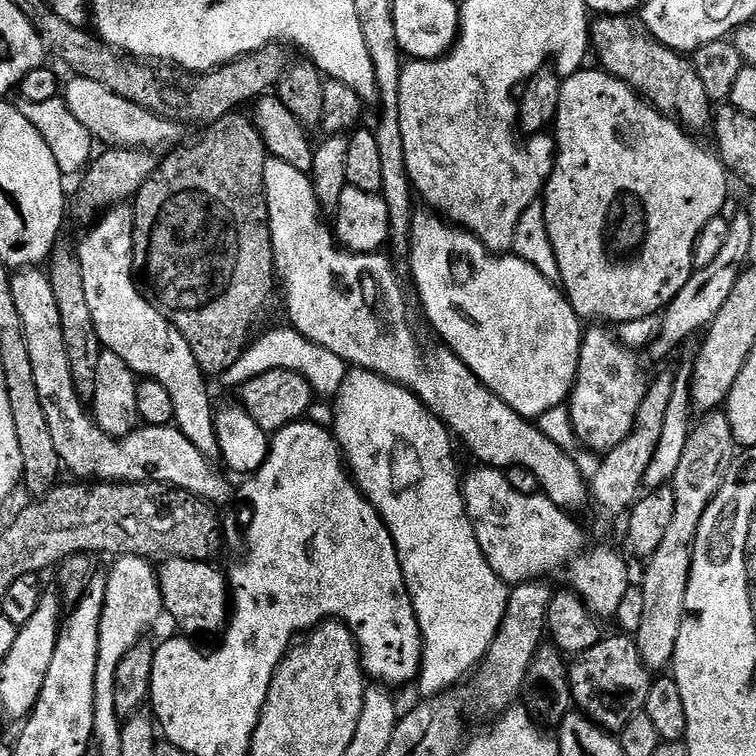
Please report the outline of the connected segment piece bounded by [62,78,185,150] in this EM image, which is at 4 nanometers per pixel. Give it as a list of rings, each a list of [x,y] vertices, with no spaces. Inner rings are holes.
[[[72,78],[62,88],[62,98],[66,106],[70,106],[70,112],[86,130],[90,130],[93,141],[104,143],[104,146],[118,148],[142,148],[145,150],[172,150],[181,143],[185,129],[177,121],[165,120],[162,116],[156,116],[148,109],[114,94],[102,82],[94,82],[83,78]]]

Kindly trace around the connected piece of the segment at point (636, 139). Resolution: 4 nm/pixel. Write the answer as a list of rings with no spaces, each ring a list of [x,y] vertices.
[[[584,70],[573,71],[576,73],[569,80],[565,79],[561,86],[561,100],[558,102],[554,121],[556,165],[552,167],[552,177],[548,180],[548,185],[544,187],[542,203],[546,214],[546,230],[550,234],[550,246],[554,246],[554,258],[558,258],[560,284],[564,295],[572,303],[572,309],[576,311],[581,321],[607,322],[609,325],[617,326],[630,322],[632,319],[644,318],[646,315],[663,313],[668,303],[678,294],[678,290],[686,286],[686,282],[692,277],[694,271],[692,251],[702,226],[706,226],[706,222],[710,222],[715,216],[725,211],[723,208],[728,200],[730,173],[715,151],[707,152],[696,141],[699,139],[689,135],[675,120],[662,115],[626,82],[622,82],[616,76],[611,76],[603,70],[580,71]]]

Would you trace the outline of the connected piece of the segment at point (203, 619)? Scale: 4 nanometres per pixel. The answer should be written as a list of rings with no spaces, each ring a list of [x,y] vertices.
[[[165,560],[159,565],[158,575],[164,612],[172,615],[172,620],[181,628],[183,635],[188,638],[196,636],[212,636],[223,633],[230,619],[230,580],[216,569],[215,563],[207,560]]]

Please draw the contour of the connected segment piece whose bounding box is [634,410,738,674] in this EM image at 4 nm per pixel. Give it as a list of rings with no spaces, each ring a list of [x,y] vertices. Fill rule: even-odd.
[[[727,411],[703,413],[688,433],[686,450],[682,450],[678,470],[674,470],[674,478],[670,485],[674,489],[674,518],[662,538],[662,546],[658,546],[654,555],[647,557],[644,581],[639,585],[644,600],[643,617],[634,639],[638,646],[638,654],[642,654],[642,662],[653,674],[663,673],[674,658],[686,610],[686,586],[690,580],[692,543],[696,537],[698,522],[702,522],[706,506],[718,494],[737,448],[736,439],[732,437],[730,430]]]

